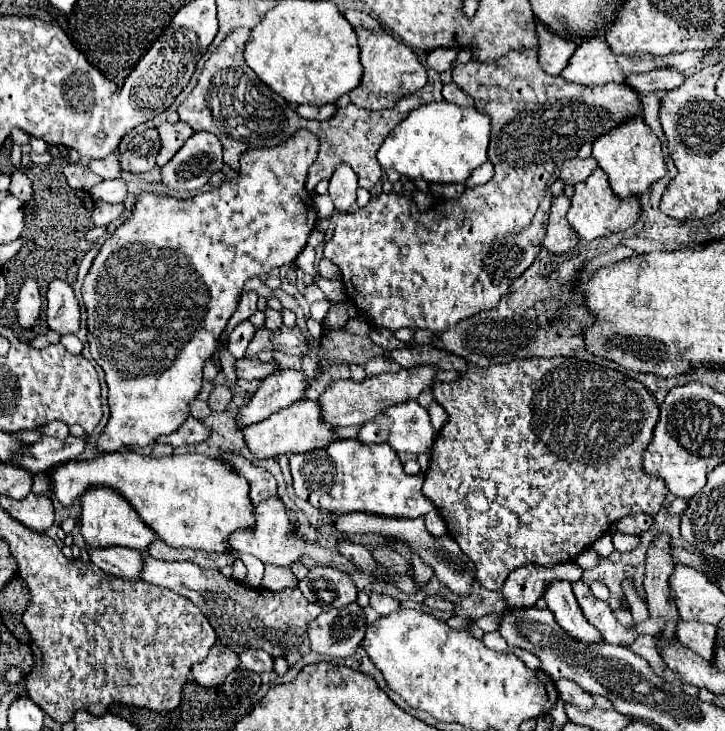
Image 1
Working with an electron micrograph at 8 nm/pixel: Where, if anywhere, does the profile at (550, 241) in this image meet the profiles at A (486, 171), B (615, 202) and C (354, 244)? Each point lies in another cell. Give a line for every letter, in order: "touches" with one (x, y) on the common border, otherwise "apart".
A: apart
B: touches (569, 223)
C: touches (547, 222)

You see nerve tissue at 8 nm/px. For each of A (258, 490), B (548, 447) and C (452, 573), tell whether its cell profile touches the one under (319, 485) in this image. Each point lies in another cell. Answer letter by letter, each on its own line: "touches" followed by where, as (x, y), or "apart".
A: apart
B: touches (424, 494)
C: touches (378, 515)

